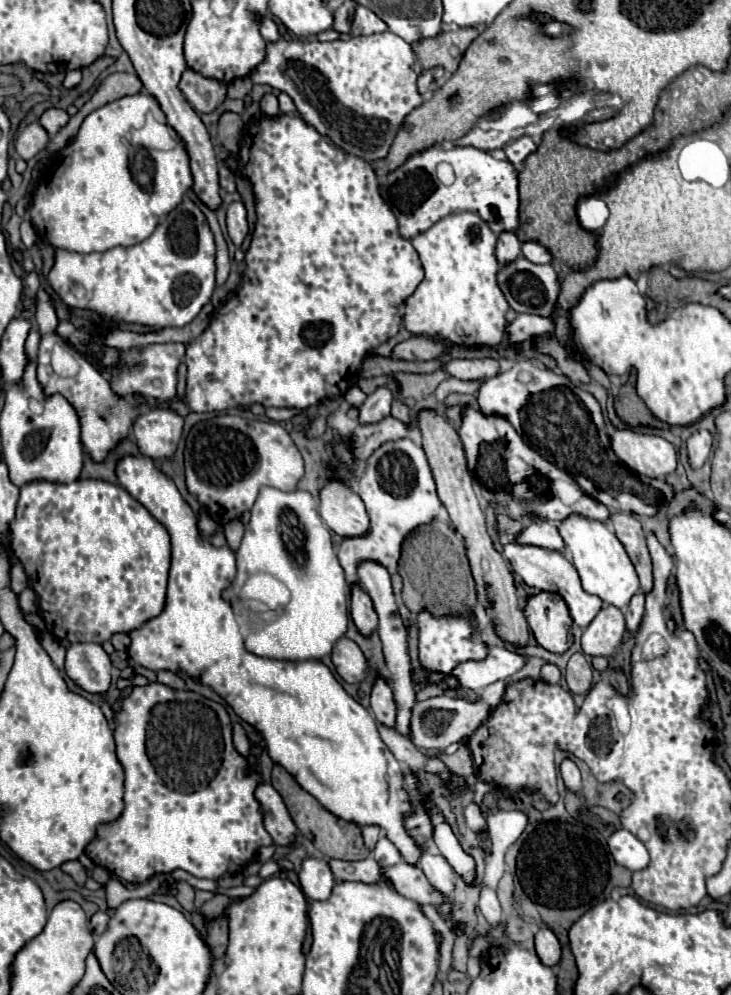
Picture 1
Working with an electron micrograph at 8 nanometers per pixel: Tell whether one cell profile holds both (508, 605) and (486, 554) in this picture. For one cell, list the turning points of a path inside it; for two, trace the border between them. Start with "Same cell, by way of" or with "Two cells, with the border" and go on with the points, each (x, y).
Same cell, by way of (493, 565)

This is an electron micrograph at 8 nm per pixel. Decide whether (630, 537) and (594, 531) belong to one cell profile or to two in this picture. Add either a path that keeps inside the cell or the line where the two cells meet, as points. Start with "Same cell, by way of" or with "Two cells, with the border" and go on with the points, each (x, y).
Two cells, with the border (609, 523), (615, 531), (617, 538), (625, 547), (631, 562), (633, 562), (633, 566), (636, 568), (640, 580), (640, 591)

